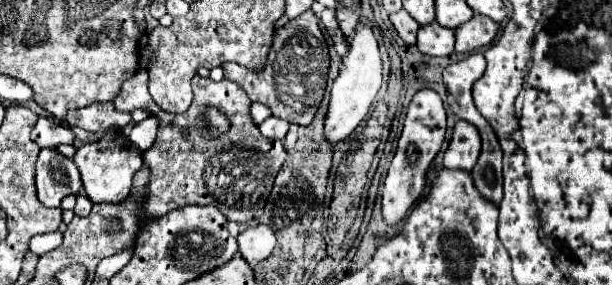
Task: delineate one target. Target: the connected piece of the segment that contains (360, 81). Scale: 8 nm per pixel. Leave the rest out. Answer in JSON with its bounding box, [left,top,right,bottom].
[325,23,381,147]

